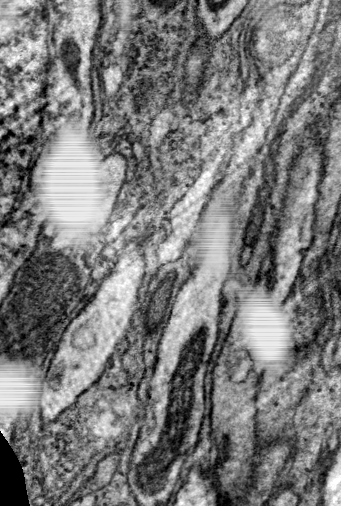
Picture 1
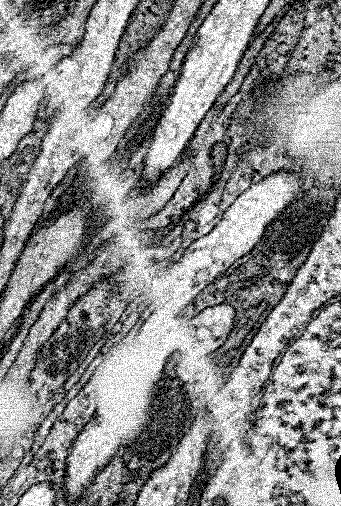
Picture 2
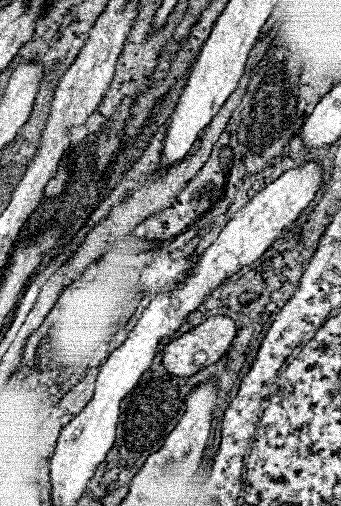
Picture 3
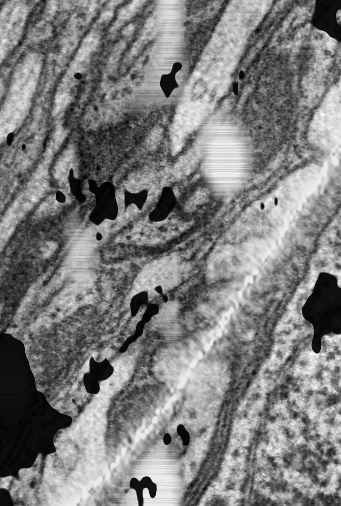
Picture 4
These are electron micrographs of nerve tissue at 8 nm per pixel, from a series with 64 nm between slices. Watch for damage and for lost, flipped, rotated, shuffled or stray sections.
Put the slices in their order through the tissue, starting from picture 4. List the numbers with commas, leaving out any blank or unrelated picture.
4, 3, 2, 1

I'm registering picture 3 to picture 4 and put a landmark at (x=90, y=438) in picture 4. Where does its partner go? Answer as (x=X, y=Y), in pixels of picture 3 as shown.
(x=96, y=430)

